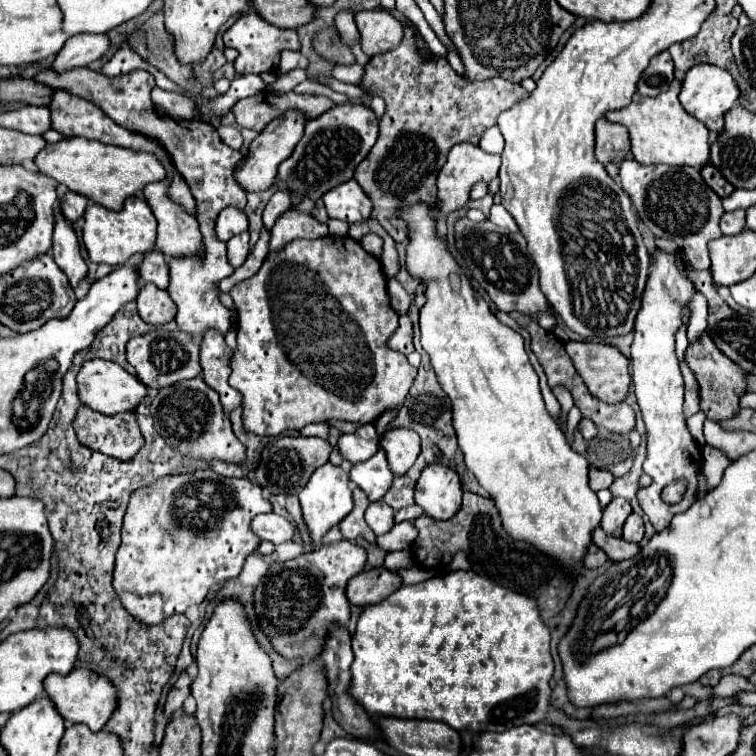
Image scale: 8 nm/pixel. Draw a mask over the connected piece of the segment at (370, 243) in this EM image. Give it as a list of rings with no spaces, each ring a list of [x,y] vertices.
[[[368,233],[368,235],[364,235],[358,243],[362,245],[364,251],[368,251],[368,253],[370,253],[372,257],[376,257],[376,259],[382,255],[382,239],[380,239],[376,233]]]

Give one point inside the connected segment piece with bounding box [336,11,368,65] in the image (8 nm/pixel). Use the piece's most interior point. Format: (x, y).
(349, 36)

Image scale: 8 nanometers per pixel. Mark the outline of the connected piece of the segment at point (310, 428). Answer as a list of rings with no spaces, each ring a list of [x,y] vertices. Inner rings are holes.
[[[326,422],[312,423],[306,425],[300,430],[300,436],[304,437],[316,436],[327,440],[329,428],[330,426]]]

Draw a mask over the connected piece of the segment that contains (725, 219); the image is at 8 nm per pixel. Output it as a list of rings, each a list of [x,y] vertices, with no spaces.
[[[736,209],[730,213],[724,213],[720,217],[720,229],[724,235],[736,235],[746,227],[746,211],[744,209]]]

